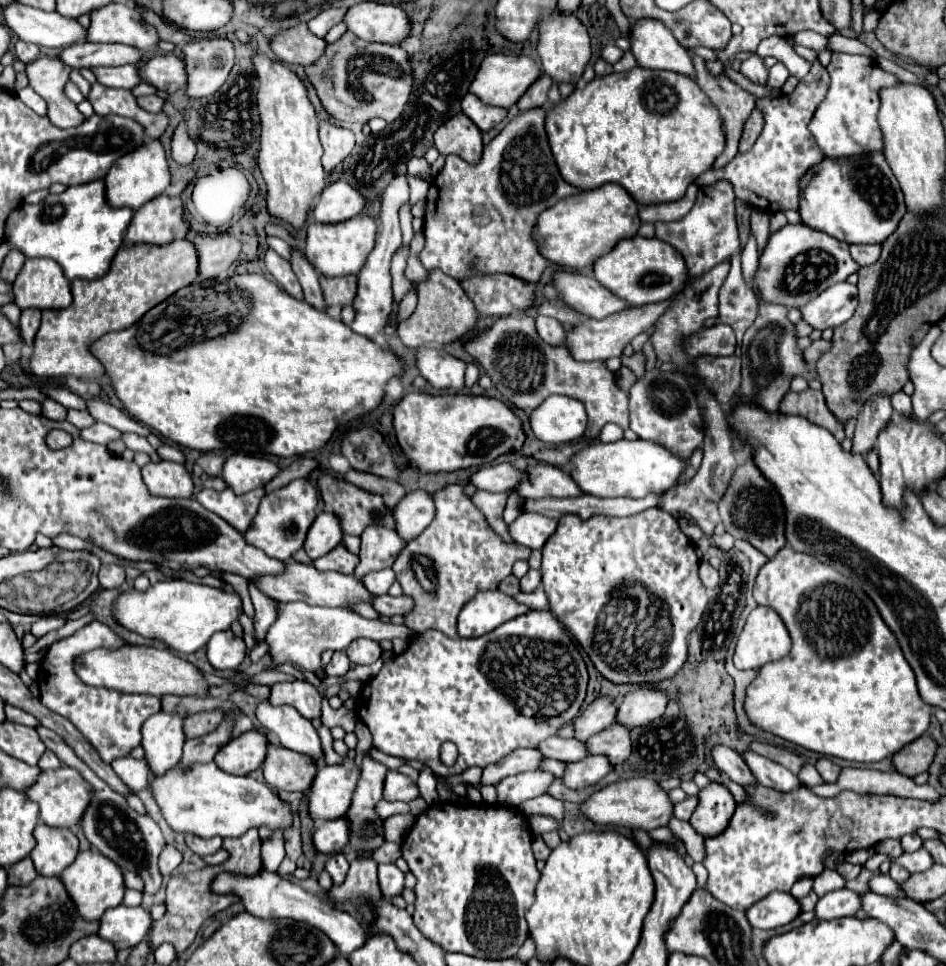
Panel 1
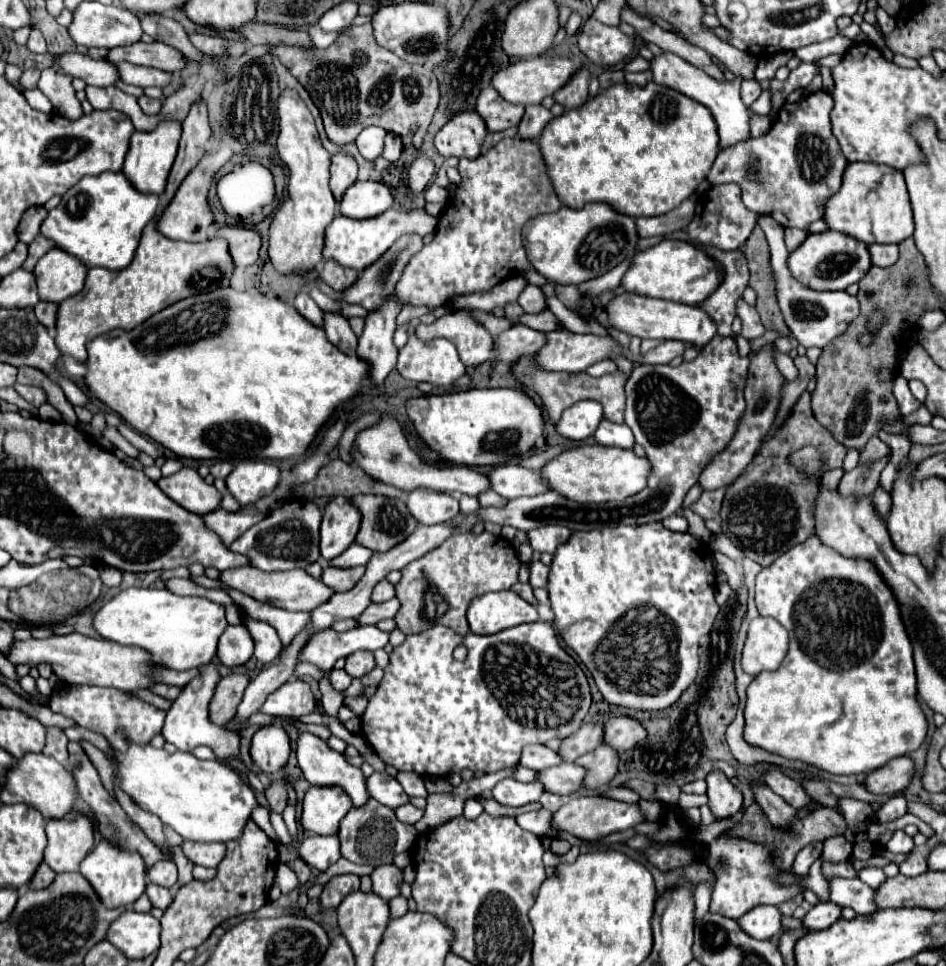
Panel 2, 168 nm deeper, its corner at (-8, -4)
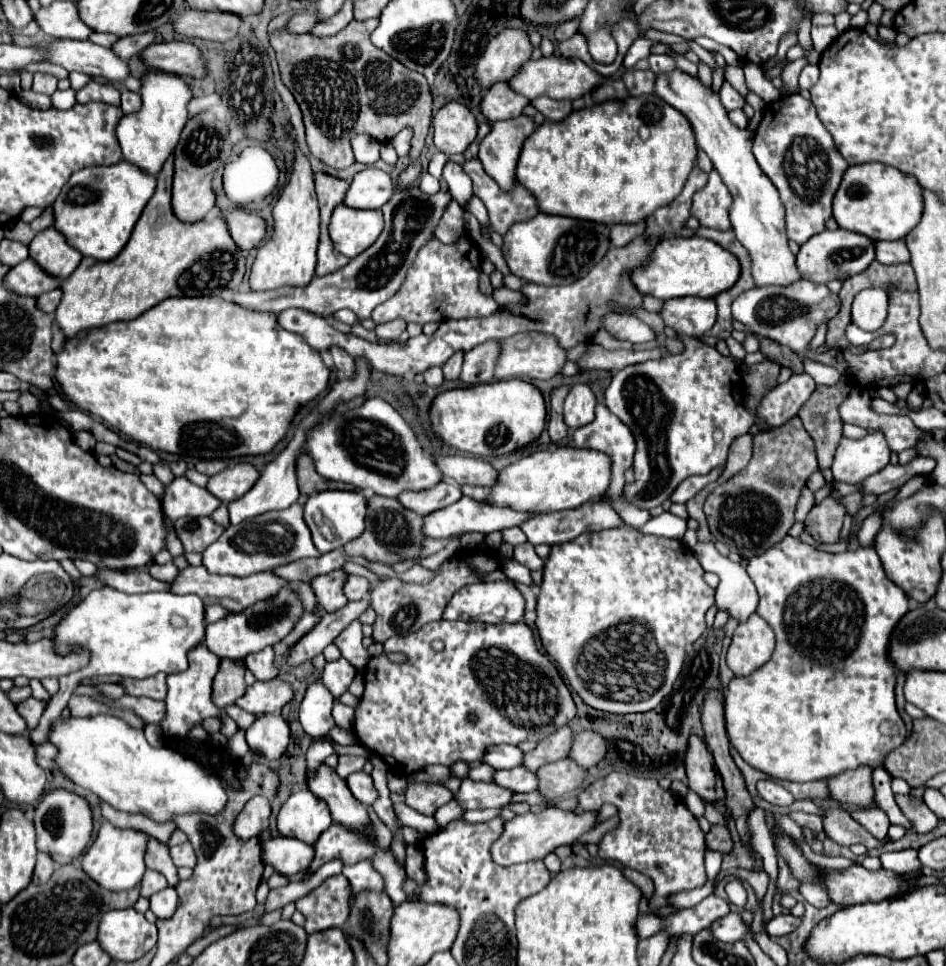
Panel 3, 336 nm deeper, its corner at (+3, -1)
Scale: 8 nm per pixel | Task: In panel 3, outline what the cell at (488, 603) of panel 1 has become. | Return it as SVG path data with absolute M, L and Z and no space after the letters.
M511 581L471 583L453 595L451 603L443 611L443 619L447 619L447 621L481 621L481 623L517 623L523 619L523 611L525 611L525 599Z

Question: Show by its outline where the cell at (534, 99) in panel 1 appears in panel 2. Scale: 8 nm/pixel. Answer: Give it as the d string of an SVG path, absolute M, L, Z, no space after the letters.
M534 104L534 106L526 106L526 112L520 120L518 126L518 136L520 138L536 138L542 134L544 126L552 120L552 112L548 108L544 108L542 104Z

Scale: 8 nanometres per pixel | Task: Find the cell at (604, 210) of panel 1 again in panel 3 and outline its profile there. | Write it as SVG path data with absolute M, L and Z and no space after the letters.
M537 213L533 219L513 223L509 227L507 233L503 235L501 251L503 251L503 257L507 261L509 271L513 275L521 277L523 281L537 283L537 285L569 285L569 283L579 281L583 275L587 275L587 271L591 271L591 267L595 263L599 263L599 259L603 259L603 255L611 247L611 243L607 241L607 235L609 235L609 227L601 225L601 223Z

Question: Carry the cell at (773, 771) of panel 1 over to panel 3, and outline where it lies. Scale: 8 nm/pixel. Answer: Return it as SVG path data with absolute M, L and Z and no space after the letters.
M771 779L759 781L759 783L757 783L757 791L759 791L761 799L765 799L765 801L771 803L771 805L789 807L789 805L795 801L793 795L791 795L787 789L783 789L779 783L775 783L775 781L771 781Z

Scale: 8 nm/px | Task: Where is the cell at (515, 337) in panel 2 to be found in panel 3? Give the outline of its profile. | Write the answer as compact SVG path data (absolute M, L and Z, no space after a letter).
M487 341L481 347L473 347L471 351L467 351L459 381L467 385L493 381L493 367L497 353L499 353L499 341Z

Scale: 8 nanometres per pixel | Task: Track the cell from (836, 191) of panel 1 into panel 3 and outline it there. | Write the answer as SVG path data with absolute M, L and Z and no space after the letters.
M883 163L853 165L843 175L841 187L833 199L833 217L841 229L867 235L873 241L903 239L923 213L923 189L913 175Z

